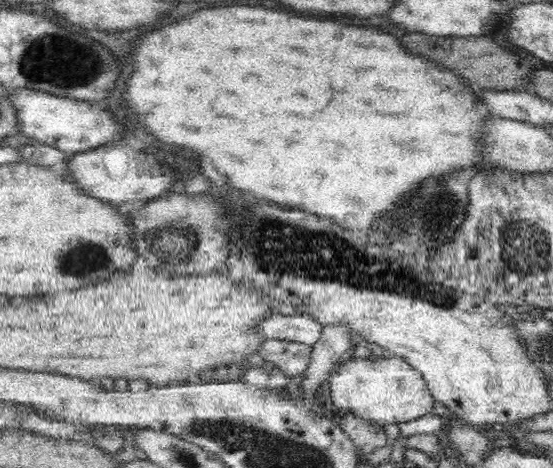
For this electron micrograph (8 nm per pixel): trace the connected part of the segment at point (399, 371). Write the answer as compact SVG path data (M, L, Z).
M387 354L384 358L344 358L338 373L330 377L330 398L339 415L347 410L377 424L409 422L429 415L435 406L425 377L404 356Z

